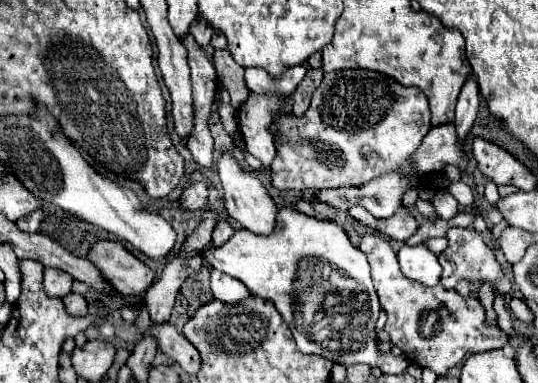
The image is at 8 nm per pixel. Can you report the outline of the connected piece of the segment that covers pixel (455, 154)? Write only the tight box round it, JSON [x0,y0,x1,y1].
[412,123,468,173]

